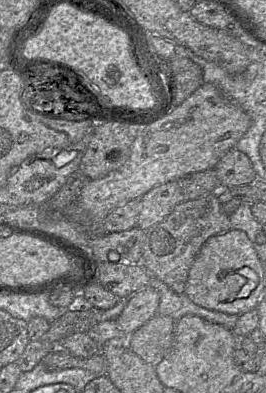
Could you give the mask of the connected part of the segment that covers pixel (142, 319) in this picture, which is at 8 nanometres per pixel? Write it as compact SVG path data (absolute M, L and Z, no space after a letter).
M155 287L142 289L126 299L125 307L115 322L123 332L131 334L157 314L159 303L160 294Z

